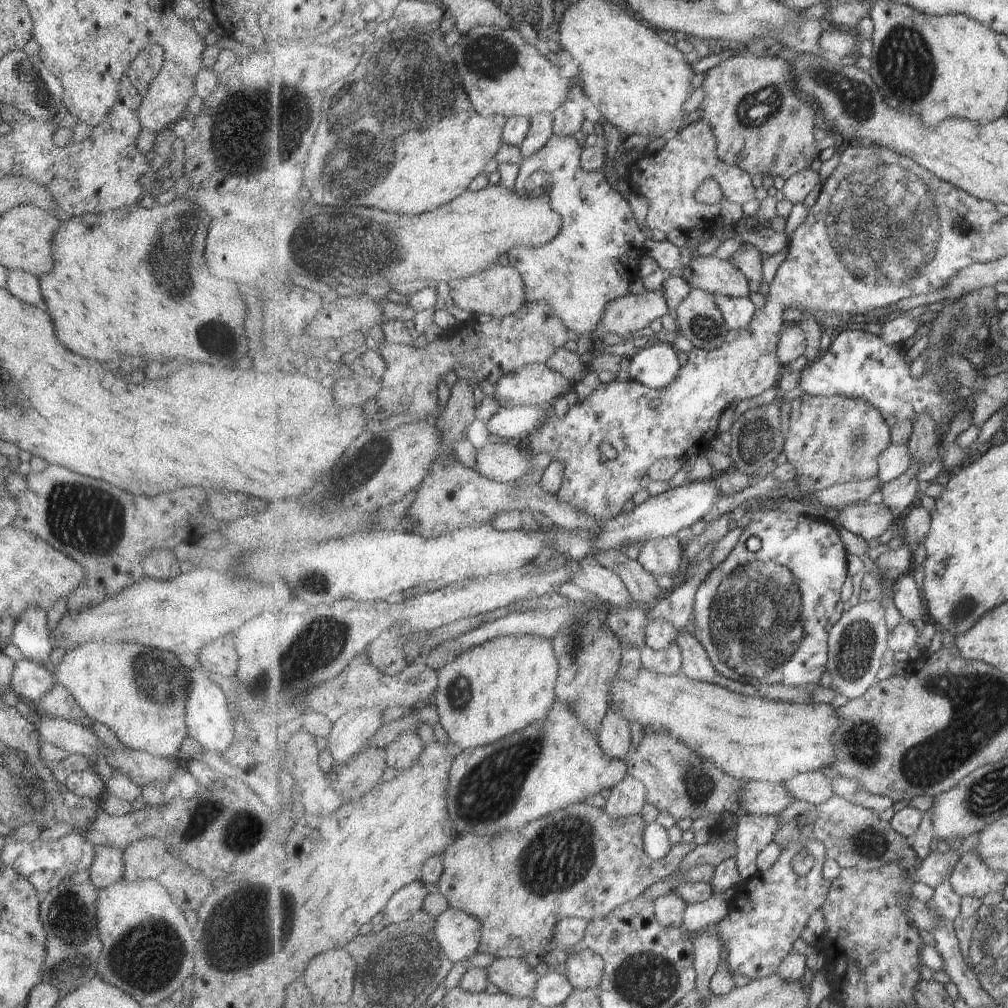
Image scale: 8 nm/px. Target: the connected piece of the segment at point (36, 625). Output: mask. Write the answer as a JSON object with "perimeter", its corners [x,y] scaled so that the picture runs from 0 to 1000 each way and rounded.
{"perimeter":[[[27,600],[18,609],[11,625],[11,638],[8,638],[15,645],[19,644],[25,655],[39,660],[48,654],[52,644],[45,615],[45,604]]]}

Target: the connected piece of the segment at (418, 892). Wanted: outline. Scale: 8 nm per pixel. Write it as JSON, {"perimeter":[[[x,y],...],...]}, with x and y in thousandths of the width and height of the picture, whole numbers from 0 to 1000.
{"perimeter":[[[416,871],[408,877],[402,878],[390,891],[387,891],[382,905],[383,917],[404,915],[421,901],[424,891],[422,875]]]}

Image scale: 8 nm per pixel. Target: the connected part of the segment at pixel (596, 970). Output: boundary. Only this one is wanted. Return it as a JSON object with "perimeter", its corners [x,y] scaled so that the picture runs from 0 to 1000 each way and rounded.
{"perimeter":[[[578,938],[576,943],[563,946],[561,961],[570,981],[586,981],[591,984],[599,969],[599,950]]]}

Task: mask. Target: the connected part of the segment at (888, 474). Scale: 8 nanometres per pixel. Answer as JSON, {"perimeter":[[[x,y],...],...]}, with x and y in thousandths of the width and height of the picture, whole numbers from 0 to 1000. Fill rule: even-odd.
{"perimeter":[[[885,439],[873,450],[871,473],[875,480],[884,478],[900,468],[904,462],[906,451],[901,441]]]}

